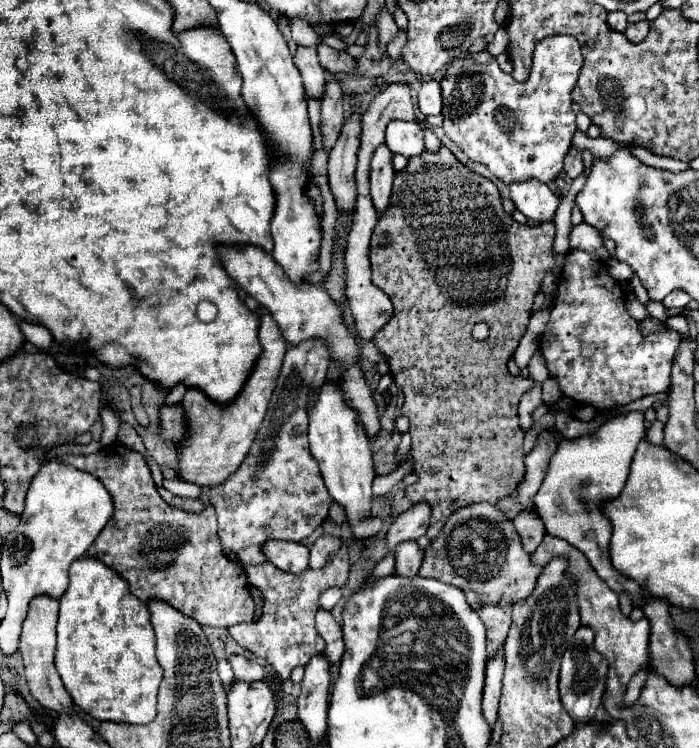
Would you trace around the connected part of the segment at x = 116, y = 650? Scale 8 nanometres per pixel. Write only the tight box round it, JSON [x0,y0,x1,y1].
[56,556,162,724]

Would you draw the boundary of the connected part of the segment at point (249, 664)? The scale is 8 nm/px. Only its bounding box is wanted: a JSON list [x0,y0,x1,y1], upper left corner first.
[228,654,270,682]

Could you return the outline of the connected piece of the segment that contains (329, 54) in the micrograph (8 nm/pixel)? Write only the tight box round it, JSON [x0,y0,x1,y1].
[318,44,356,74]

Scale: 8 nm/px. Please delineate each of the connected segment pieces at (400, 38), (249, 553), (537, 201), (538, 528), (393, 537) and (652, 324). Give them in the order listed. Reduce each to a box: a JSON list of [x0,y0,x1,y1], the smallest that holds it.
[[388,32,408,62],[238,546,268,566],[510,180,560,222],[512,510,546,554],[386,502,430,554],[638,318,668,336]]

